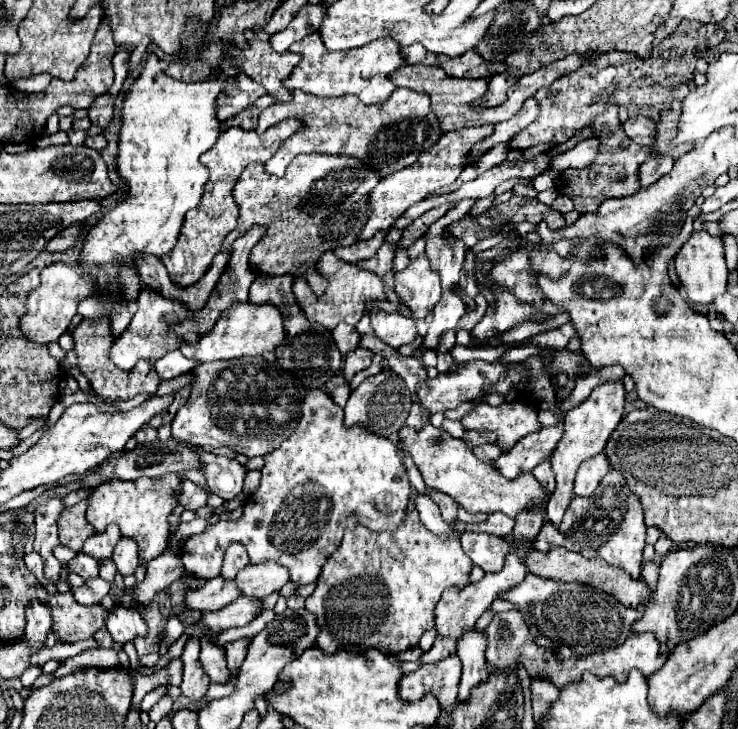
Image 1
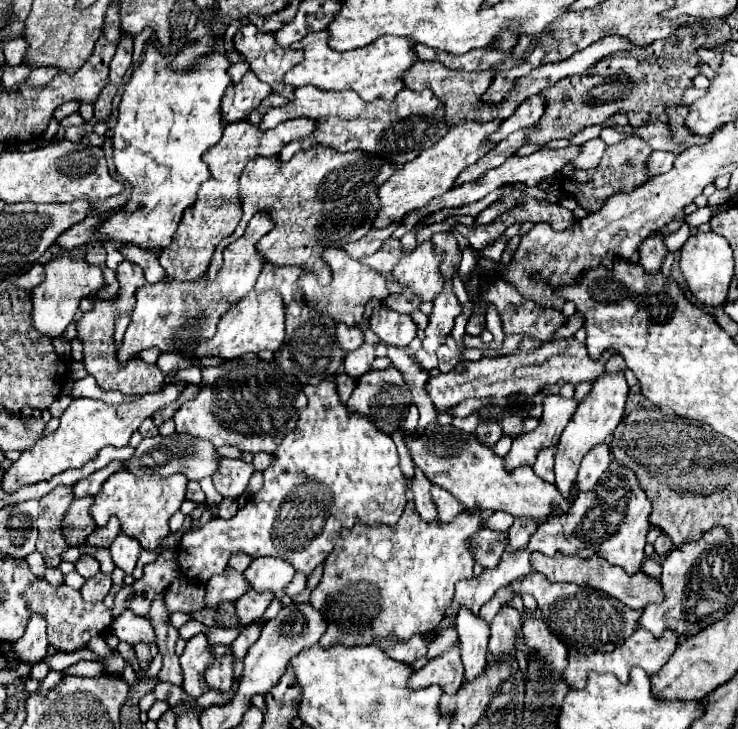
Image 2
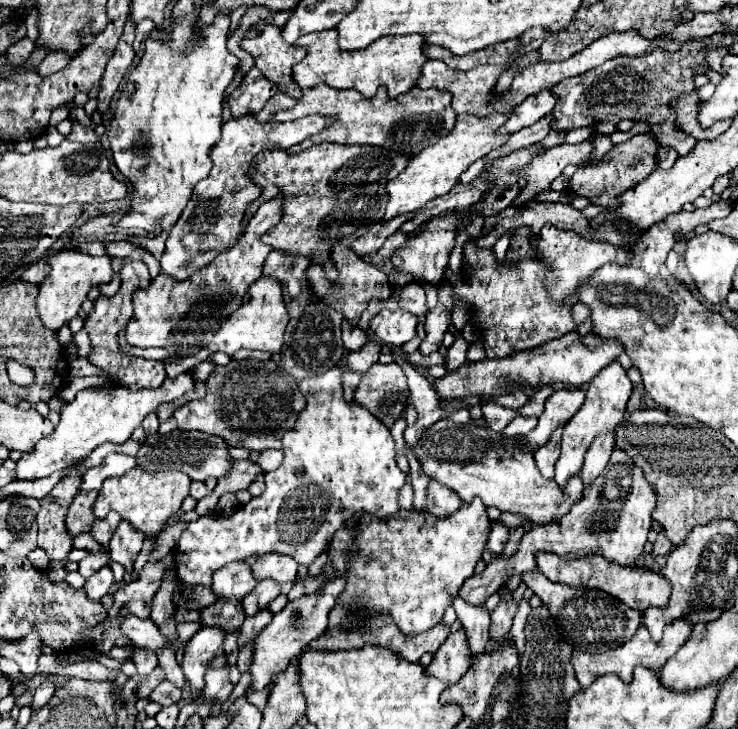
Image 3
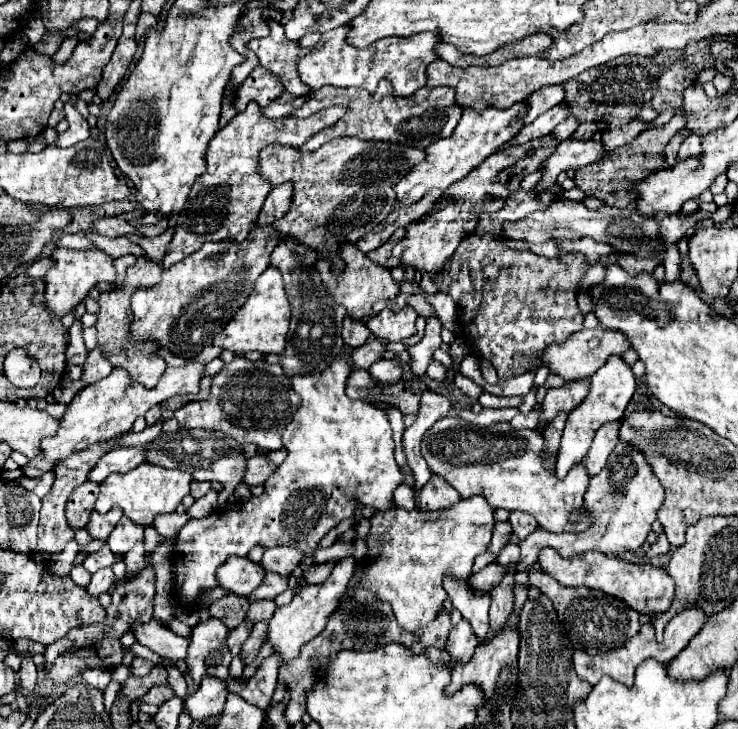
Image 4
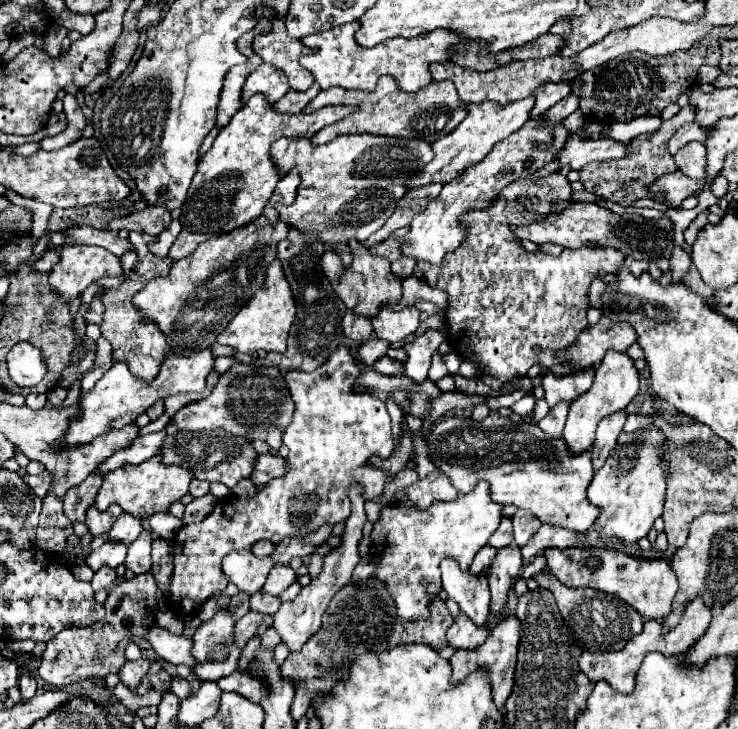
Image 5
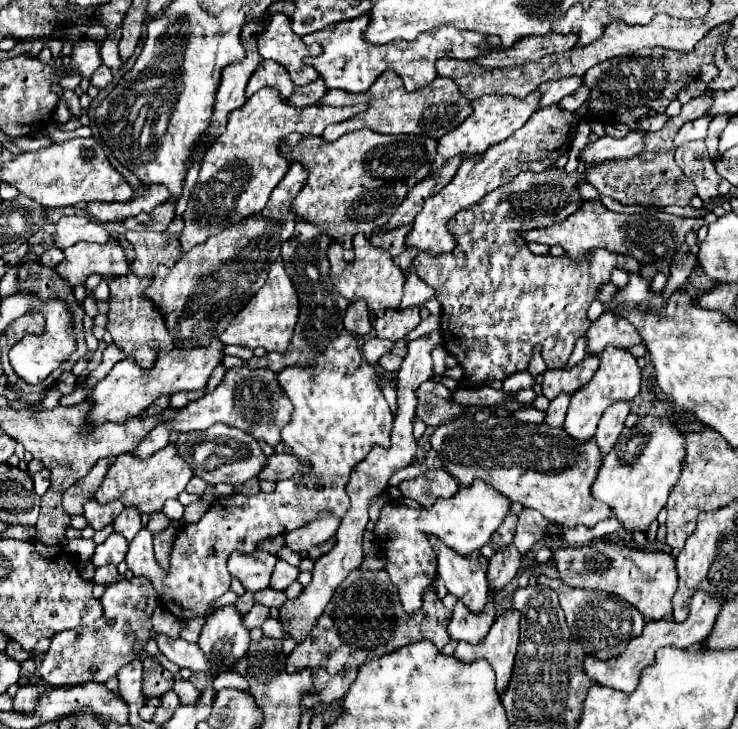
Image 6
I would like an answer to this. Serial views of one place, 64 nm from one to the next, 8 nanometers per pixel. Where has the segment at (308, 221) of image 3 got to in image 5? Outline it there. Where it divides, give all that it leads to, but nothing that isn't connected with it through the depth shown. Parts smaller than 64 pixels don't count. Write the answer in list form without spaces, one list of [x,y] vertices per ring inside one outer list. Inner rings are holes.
[[[342,134],[328,144],[314,146],[310,138],[282,136],[272,144],[272,158],[282,176],[292,168],[298,168],[302,178],[294,204],[279,207],[281,220],[302,232],[308,232],[308,236],[318,236],[322,242],[330,246],[348,246],[348,240],[352,238],[366,240],[390,218],[400,198],[406,194],[406,182],[414,178],[428,164],[428,160],[434,158],[434,152],[430,142],[420,138],[406,140],[406,138],[374,136],[374,134]]]

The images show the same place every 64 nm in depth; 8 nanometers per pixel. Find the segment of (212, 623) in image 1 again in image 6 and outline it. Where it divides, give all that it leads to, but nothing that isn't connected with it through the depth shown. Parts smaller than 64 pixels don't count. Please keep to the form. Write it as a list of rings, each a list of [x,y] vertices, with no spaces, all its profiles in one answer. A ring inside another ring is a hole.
[[[278,560],[274,574],[272,574],[272,580],[270,580],[270,586],[276,590],[284,590],[298,578],[298,574],[300,574],[298,568],[290,566],[286,560]]]

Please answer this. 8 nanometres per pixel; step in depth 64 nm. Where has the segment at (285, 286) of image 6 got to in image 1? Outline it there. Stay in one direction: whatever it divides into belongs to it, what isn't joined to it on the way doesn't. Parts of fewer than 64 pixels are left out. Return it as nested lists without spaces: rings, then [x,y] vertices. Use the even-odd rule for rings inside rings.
[[[234,302],[228,310],[222,312],[216,326],[196,343],[183,342],[180,350],[198,362],[216,362],[216,360],[232,360],[246,354],[262,354],[266,350],[274,350],[284,342],[284,322],[280,316],[280,308],[274,302],[254,304],[254,302]]]

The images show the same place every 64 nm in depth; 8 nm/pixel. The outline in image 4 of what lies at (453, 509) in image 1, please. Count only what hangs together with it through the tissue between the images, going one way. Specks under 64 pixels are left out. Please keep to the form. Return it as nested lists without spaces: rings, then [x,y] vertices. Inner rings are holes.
[[[432,474],[432,478],[422,488],[414,490],[414,502],[420,510],[448,508],[456,504],[456,500],[460,500],[460,494],[436,474]]]

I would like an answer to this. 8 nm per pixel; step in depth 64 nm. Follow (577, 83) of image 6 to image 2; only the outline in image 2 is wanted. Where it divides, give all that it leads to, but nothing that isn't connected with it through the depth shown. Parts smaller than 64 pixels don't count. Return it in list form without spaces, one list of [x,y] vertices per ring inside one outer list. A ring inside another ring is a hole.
[[[536,94],[536,96],[530,96],[528,100],[524,100],[520,104],[520,108],[516,108],[516,112],[506,118],[500,128],[494,132],[494,136],[490,138],[492,142],[500,142],[504,140],[508,134],[520,130],[520,128],[528,128],[528,126],[534,126],[538,124],[538,120],[542,118],[544,114],[544,108],[546,108],[546,98],[542,94]]]

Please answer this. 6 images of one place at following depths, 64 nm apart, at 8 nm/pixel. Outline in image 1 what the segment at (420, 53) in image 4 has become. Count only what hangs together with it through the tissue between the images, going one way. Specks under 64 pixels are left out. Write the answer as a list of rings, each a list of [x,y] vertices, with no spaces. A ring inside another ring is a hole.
[[[312,32],[300,42],[290,46],[292,52],[302,54],[302,62],[292,70],[292,74],[284,80],[288,90],[304,90],[316,96],[342,96],[342,94],[356,94],[364,104],[382,104],[390,98],[396,90],[390,74],[406,64],[404,54],[400,52],[400,44],[396,40],[380,38],[366,46],[346,52],[328,52],[320,34]]]

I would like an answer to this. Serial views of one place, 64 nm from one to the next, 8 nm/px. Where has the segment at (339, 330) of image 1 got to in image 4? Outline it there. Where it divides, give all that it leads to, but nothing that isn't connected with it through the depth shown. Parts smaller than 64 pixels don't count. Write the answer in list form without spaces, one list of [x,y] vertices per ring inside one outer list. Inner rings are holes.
[[[346,316],[344,326],[342,326],[342,338],[348,346],[356,348],[356,346],[362,346],[370,338],[370,332],[368,332],[368,326],[364,322],[352,320],[350,316]]]

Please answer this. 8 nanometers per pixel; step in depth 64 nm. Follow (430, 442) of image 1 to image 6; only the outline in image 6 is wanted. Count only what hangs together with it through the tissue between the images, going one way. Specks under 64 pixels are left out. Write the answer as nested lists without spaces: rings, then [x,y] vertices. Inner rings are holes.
[[[462,416],[436,428],[430,442],[444,468],[456,476],[460,484],[482,478],[512,502],[534,508],[560,526],[574,528],[584,524],[594,528],[612,514],[612,508],[604,502],[596,502],[592,496],[592,484],[604,462],[594,438],[572,440],[564,428],[552,428],[544,422],[524,424],[510,416],[488,418],[486,422],[474,422],[472,416]]]

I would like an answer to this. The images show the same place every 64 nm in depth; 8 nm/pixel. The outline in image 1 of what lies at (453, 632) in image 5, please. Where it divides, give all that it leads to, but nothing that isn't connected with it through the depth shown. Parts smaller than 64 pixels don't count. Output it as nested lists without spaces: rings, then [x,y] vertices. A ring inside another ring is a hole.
[[[450,654],[436,664],[422,664],[416,672],[406,674],[400,680],[400,696],[406,700],[418,700],[422,694],[432,692],[438,696],[442,708],[450,712],[458,698],[460,672],[460,658],[456,654]]]

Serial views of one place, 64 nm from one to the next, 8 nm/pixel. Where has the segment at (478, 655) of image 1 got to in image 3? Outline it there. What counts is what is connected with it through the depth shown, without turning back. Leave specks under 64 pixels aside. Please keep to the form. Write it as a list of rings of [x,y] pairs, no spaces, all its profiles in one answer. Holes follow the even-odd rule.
[[[458,594],[452,598],[452,606],[456,610],[456,616],[460,618],[462,626],[466,628],[466,636],[470,642],[470,650],[472,656],[480,654],[486,650],[486,642],[488,642],[488,626],[490,626],[490,612],[486,610],[486,606],[474,606],[468,604],[466,600],[462,600]]]

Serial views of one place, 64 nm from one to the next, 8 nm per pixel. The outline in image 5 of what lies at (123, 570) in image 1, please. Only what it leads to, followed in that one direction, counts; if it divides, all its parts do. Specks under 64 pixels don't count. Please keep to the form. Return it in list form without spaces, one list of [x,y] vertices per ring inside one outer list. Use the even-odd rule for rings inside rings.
[[[124,512],[124,514],[114,522],[114,526],[112,526],[112,530],[108,532],[108,536],[110,536],[110,540],[120,540],[120,542],[124,542],[124,544],[130,544],[130,542],[136,540],[136,536],[140,536],[140,532],[142,532],[142,522],[140,522],[136,516]]]

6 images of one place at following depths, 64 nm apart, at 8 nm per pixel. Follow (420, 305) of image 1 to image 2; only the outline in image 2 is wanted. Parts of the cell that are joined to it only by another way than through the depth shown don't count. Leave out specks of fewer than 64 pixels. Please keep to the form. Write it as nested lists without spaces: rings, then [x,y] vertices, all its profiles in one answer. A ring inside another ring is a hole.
[[[422,242],[410,250],[394,266],[394,276],[408,282],[422,302],[434,300],[444,284],[440,274],[440,264],[444,262],[444,252],[436,252],[434,242]]]

